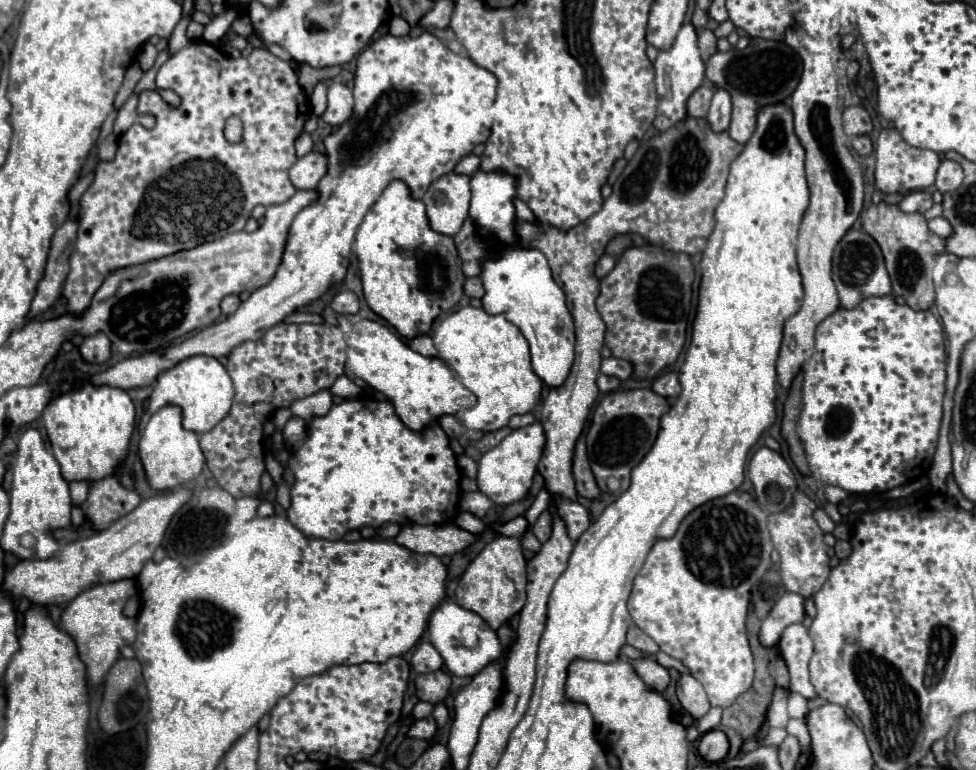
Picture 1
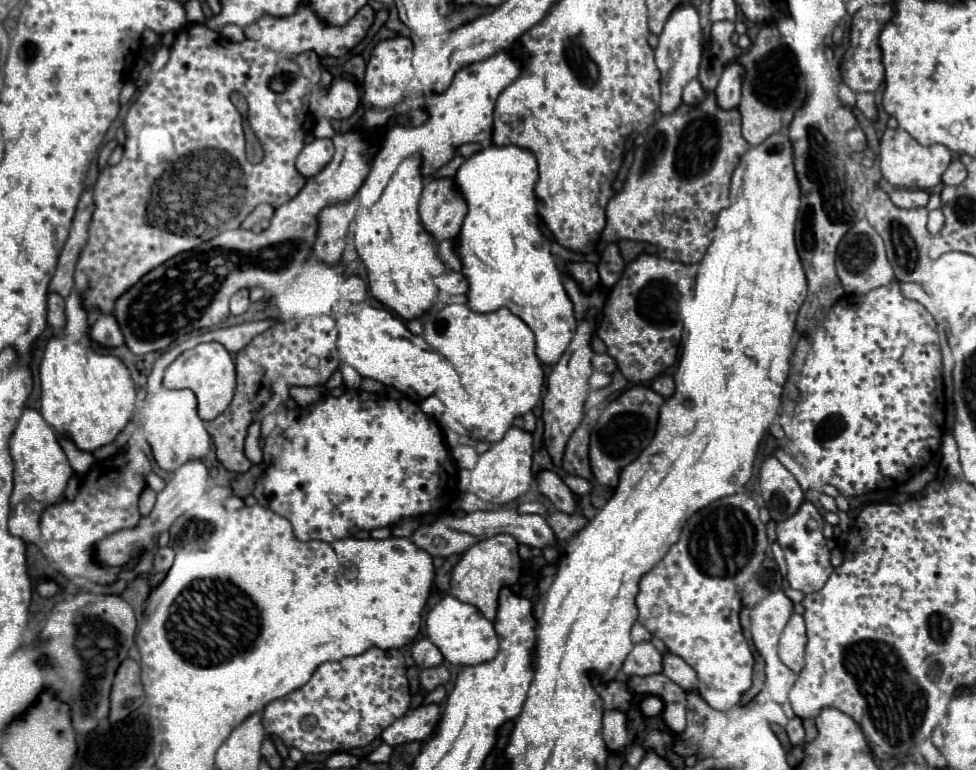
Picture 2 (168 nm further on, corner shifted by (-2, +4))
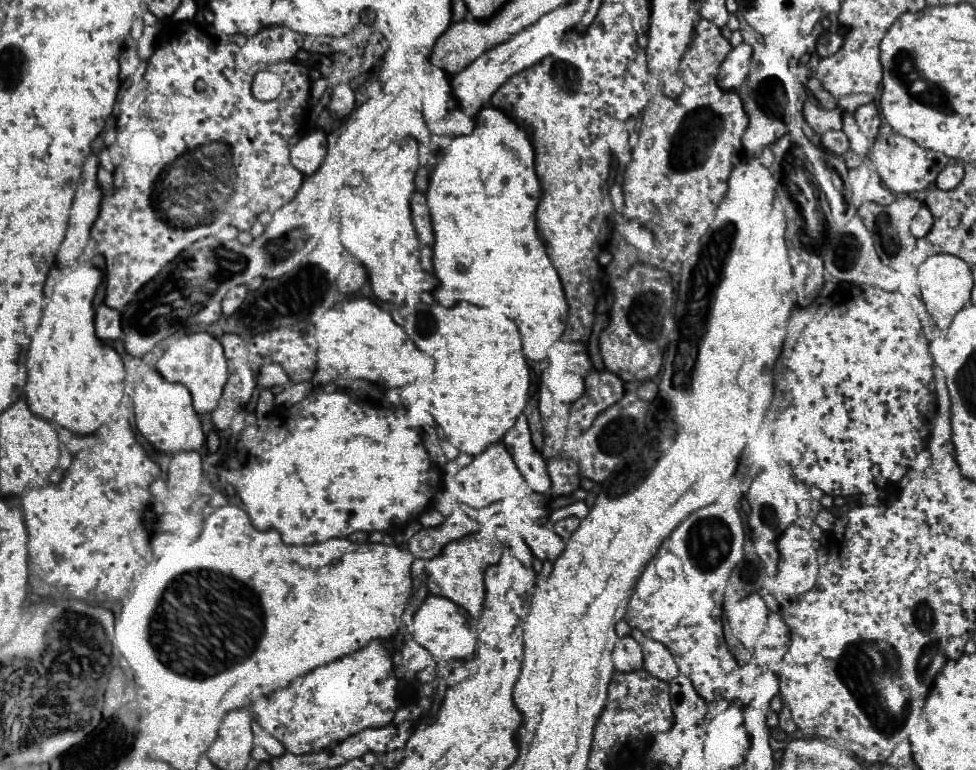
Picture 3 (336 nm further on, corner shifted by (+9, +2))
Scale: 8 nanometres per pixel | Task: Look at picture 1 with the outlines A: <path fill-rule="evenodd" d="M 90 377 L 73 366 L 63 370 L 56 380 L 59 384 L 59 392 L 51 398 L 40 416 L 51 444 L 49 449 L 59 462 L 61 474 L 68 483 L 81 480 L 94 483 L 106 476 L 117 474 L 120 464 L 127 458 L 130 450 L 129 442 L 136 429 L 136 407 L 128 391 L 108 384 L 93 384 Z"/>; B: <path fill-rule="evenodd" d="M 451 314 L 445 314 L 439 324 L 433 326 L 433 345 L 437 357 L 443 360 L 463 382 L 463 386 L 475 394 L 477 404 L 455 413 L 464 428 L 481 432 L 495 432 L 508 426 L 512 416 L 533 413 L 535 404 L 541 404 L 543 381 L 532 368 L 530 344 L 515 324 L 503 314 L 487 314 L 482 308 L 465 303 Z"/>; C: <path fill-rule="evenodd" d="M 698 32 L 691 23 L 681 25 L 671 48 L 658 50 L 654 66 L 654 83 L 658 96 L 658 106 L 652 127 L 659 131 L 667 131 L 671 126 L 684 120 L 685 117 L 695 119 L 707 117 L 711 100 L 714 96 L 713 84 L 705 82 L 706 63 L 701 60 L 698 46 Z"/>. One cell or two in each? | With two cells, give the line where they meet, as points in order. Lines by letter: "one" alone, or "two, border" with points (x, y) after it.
A: one
B: one
C: two, border (706, 83), (702, 84), (686, 100), (686, 113), (688, 116)

